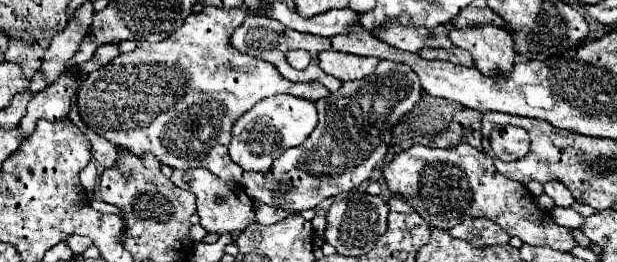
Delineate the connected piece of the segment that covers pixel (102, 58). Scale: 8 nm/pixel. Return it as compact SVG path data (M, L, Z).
M102 44L102 46L98 46L98 48L96 48L94 56L92 56L88 62L82 62L82 64L78 64L76 68L78 68L80 72L84 72L84 74L90 74L90 72L98 70L100 66L108 64L108 62L110 62L112 58L116 58L118 54L120 54L120 48L118 48L118 44Z

